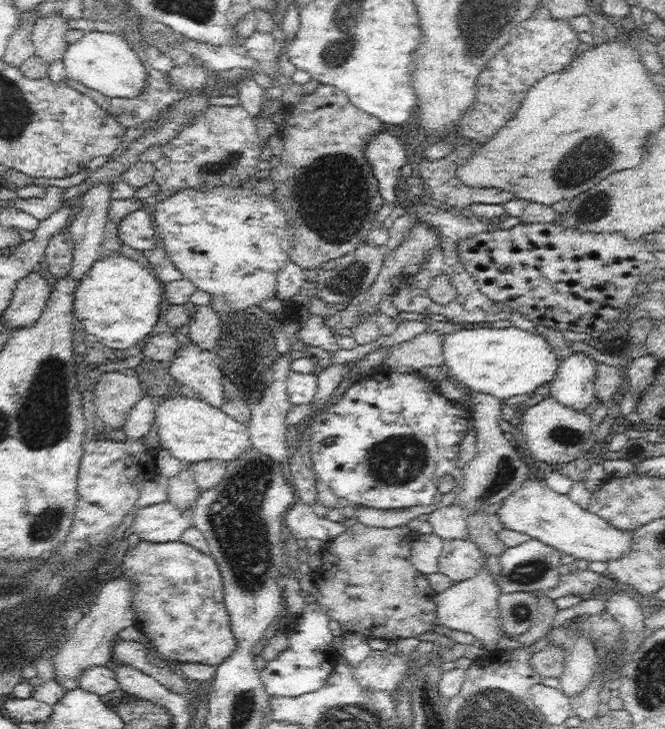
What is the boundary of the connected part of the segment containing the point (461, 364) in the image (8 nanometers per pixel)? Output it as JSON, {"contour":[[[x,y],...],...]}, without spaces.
{"contour":[[[510,326],[510,328],[500,328],[500,330],[498,328],[463,329],[445,336],[444,352],[442,352],[444,365],[448,367],[450,375],[472,391],[488,394],[499,400],[512,400],[512,398],[518,398],[518,395],[534,392],[544,383],[556,384],[555,374],[560,364],[558,354],[541,335]]]}

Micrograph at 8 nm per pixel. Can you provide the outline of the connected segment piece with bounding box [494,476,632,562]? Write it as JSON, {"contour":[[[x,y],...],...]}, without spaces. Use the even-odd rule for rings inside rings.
{"contour":[[[538,476],[528,477],[516,492],[495,507],[504,528],[528,534],[576,559],[608,561],[626,554],[632,546],[632,533],[616,528],[601,516],[582,508],[566,494],[556,493]]]}

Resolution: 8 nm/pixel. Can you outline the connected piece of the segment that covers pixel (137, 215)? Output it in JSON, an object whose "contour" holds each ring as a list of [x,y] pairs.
{"contour":[[[144,208],[124,216],[118,224],[118,237],[138,252],[154,249],[159,245],[157,235],[153,217]]]}

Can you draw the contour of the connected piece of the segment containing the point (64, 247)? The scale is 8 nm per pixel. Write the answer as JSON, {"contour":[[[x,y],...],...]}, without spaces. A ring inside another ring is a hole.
{"contour":[[[67,230],[51,236],[44,254],[51,272],[51,281],[69,274],[70,268],[72,268],[73,248],[74,239]]]}

